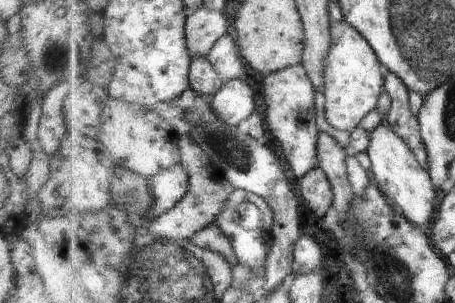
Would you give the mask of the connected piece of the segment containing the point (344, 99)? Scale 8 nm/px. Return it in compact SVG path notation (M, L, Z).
M332 21L331 53L325 69L326 117L328 122L341 131L353 132L361 121L377 107L383 91L389 67L381 61L368 38L349 21Z

